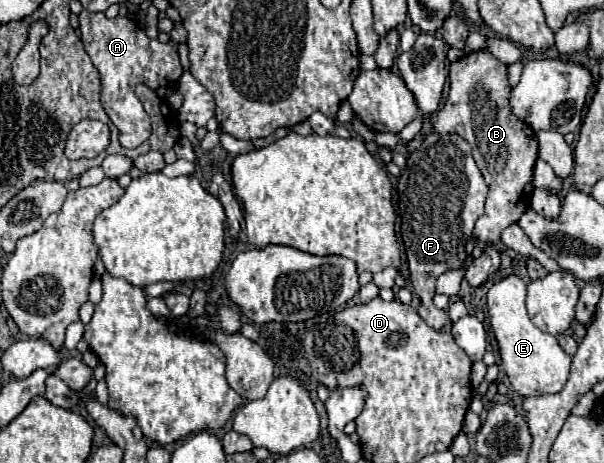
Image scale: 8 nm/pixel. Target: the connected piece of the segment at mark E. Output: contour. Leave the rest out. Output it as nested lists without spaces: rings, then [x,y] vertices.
[[[510,275],[492,285],[488,291],[490,325],[500,345],[502,369],[506,371],[512,389],[520,397],[538,397],[546,393],[560,393],[570,375],[572,357],[564,353],[556,337],[542,333],[526,313],[526,285],[520,277]]]

